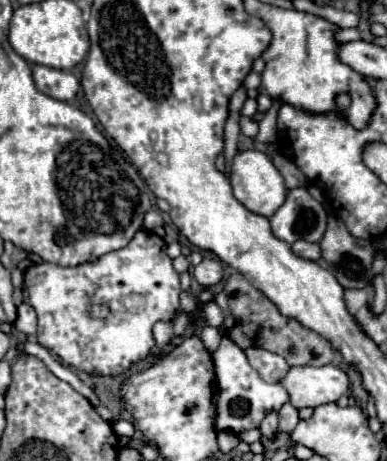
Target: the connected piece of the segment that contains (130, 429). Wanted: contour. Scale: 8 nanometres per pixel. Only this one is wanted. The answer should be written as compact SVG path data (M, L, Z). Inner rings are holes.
M119 420L112 423L113 430L117 436L132 437L135 433L134 425L127 420Z

